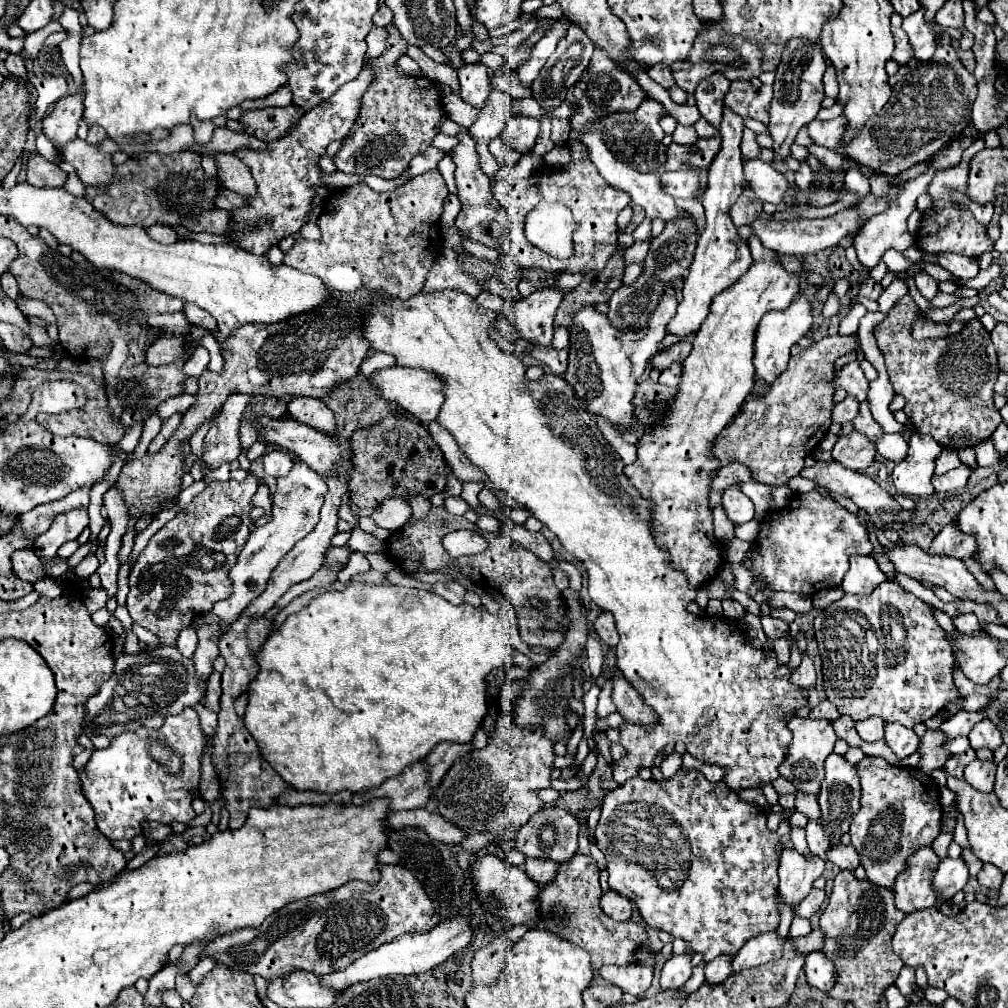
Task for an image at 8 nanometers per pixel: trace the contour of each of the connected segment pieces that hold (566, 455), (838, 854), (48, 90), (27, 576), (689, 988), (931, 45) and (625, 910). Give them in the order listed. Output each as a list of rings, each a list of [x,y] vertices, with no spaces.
[[[444,289],[444,291],[432,291],[432,293],[424,293],[420,291],[418,297],[410,297],[410,299],[398,299],[396,297],[388,297],[384,301],[378,301],[374,305],[370,305],[364,313],[364,327],[362,327],[362,337],[370,343],[370,349],[374,351],[382,351],[382,353],[388,353],[396,359],[396,365],[398,367],[416,367],[416,369],[428,369],[432,373],[438,373],[438,377],[442,379],[444,383],[444,395],[446,395],[446,405],[442,405],[442,413],[438,413],[438,423],[442,427],[446,427],[458,447],[466,453],[466,457],[476,465],[480,467],[486,477],[490,479],[490,483],[496,487],[496,489],[502,489],[506,491],[512,499],[516,499],[520,505],[524,505],[526,509],[530,509],[530,513],[540,519],[552,533],[556,533],[556,537],[560,539],[562,547],[574,555],[576,559],[580,559],[586,569],[588,569],[588,591],[590,591],[590,599],[602,609],[602,611],[610,611],[616,619],[616,625],[618,625],[618,633],[622,635],[620,637],[620,643],[616,645],[616,657],[618,657],[618,669],[622,671],[622,675],[628,679],[628,683],[644,697],[644,701],[648,705],[654,707],[656,715],[658,715],[658,723],[652,725],[652,727],[646,727],[646,725],[632,725],[632,723],[624,723],[622,729],[620,729],[620,743],[626,747],[628,755],[614,763],[612,769],[614,769],[614,781],[616,783],[624,783],[628,781],[630,777],[636,777],[638,775],[638,769],[640,767],[652,767],[654,765],[654,759],[656,759],[656,753],[666,747],[668,743],[678,743],[682,741],[686,745],[686,749],[690,751],[692,757],[704,761],[704,763],[718,763],[720,767],[726,769],[726,777],[724,777],[724,783],[732,789],[732,791],[738,791],[742,787],[758,787],[760,781],[774,781],[778,777],[778,765],[782,763],[782,757],[792,741],[792,733],[790,729],[786,727],[788,719],[792,719],[792,713],[794,709],[800,709],[804,707],[808,701],[800,695],[800,689],[796,685],[792,685],[788,681],[790,677],[790,669],[784,665],[780,667],[776,663],[776,655],[770,655],[768,659],[764,659],[764,653],[762,649],[752,649],[750,643],[746,641],[744,633],[720,619],[720,617],[702,617],[702,615],[690,615],[686,611],[686,605],[690,601],[696,599],[696,591],[692,589],[686,589],[686,577],[682,577],[682,573],[674,573],[674,569],[670,569],[670,565],[666,565],[666,553],[662,553],[662,549],[658,549],[658,545],[654,545],[654,537],[650,533],[650,501],[646,501],[644,497],[638,497],[638,491],[630,485],[628,477],[624,475],[624,463],[622,459],[618,457],[618,453],[606,443],[606,439],[602,437],[596,421],[592,419],[592,415],[588,415],[580,405],[578,397],[574,397],[574,389],[570,389],[570,383],[558,375],[552,375],[552,373],[546,373],[540,381],[528,381],[524,377],[524,363],[522,359],[518,359],[516,355],[512,353],[506,353],[500,349],[500,345],[490,337],[490,327],[492,323],[496,321],[496,313],[494,311],[488,311],[484,309],[482,305],[478,305],[470,295],[458,291],[458,289]]]
[[[842,843],[836,845],[836,847],[830,847],[828,861],[838,865],[840,869],[850,869],[850,871],[854,871],[860,865],[856,849],[852,845],[842,845]]]
[[[28,71],[29,82],[38,92],[35,103],[35,120],[41,121],[48,107],[68,93],[68,84],[63,77],[46,77],[41,79],[34,72]]]
[[[22,549],[22,551],[16,551],[12,555],[12,573],[18,579],[28,581],[32,585],[46,577],[44,565],[42,565],[42,561],[38,559],[38,555],[32,549]]]
[[[702,961],[702,963],[694,969],[694,973],[692,973],[690,981],[682,987],[682,991],[684,991],[684,993],[688,993],[688,995],[690,995],[690,993],[694,993],[694,991],[704,983],[704,965],[706,965],[706,963]]]
[[[922,9],[916,11],[914,15],[906,17],[902,23],[902,29],[908,33],[910,45],[914,49],[914,59],[920,63],[930,61],[930,57],[936,51],[936,37],[934,37],[934,33],[930,33],[930,27],[924,23]]]
[[[616,891],[604,893],[600,905],[616,921],[630,921],[630,917],[632,917],[632,903],[628,899],[624,899],[622,895],[618,895]]]

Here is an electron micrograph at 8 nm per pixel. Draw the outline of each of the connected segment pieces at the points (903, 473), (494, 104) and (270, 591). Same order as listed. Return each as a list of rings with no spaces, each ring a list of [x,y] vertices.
[[[914,433],[910,437],[910,449],[906,457],[892,471],[892,481],[896,489],[912,497],[932,495],[934,489],[930,485],[930,477],[934,473],[935,459],[942,448],[930,435]]]
[[[490,85],[488,99],[478,113],[478,119],[470,127],[470,135],[474,139],[494,139],[494,137],[498,137],[502,133],[506,121],[512,117],[510,115],[510,103],[512,103],[512,99],[504,91]]]
[[[334,475],[334,477],[326,477],[328,483],[328,493],[326,493],[326,501],[320,509],[320,521],[318,525],[302,539],[298,541],[298,545],[294,545],[294,549],[290,549],[290,553],[286,553],[286,557],[278,563],[278,569],[274,569],[274,575],[270,577],[270,585],[266,585],[266,593],[262,593],[262,597],[258,597],[258,601],[254,601],[254,605],[250,605],[250,609],[246,609],[242,615],[264,615],[266,611],[270,611],[274,607],[274,603],[294,585],[300,583],[304,579],[310,579],[322,565],[324,561],[324,553],[330,547],[332,537],[338,533],[336,523],[338,523],[338,507],[342,503],[342,495],[348,491],[348,481],[342,475]]]

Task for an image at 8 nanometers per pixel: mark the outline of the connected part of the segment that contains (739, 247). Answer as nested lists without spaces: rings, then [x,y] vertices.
[[[724,109],[724,119],[720,125],[722,133],[722,149],[718,157],[714,157],[710,169],[708,169],[708,187],[702,195],[702,205],[706,209],[706,229],[700,233],[698,247],[694,253],[694,261],[690,265],[690,273],[684,281],[682,289],[682,301],[678,303],[676,315],[666,325],[666,333],[676,337],[688,337],[698,331],[702,321],[708,315],[708,307],[714,299],[714,295],[722,293],[726,287],[730,287],[734,281],[738,281],[754,263],[750,255],[750,247],[746,241],[742,241],[736,233],[736,227],[730,219],[730,205],[736,201],[736,197],[742,193],[742,155],[740,155],[740,141],[742,141],[742,117],[736,113],[730,113],[730,109]]]

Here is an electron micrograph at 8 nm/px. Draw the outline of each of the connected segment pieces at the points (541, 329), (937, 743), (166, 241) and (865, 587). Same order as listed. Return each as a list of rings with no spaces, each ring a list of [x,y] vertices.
[[[538,289],[526,299],[504,307],[502,315],[516,329],[520,339],[536,345],[550,345],[554,335],[552,321],[562,297],[558,289]]]
[[[928,729],[924,737],[920,737],[920,745],[916,753],[920,755],[918,769],[926,775],[932,775],[934,769],[942,769],[946,759],[950,757],[950,751],[946,749],[946,743],[950,739],[940,729]]]
[[[152,225],[152,227],[146,229],[146,233],[150,235],[150,239],[154,239],[154,241],[158,241],[162,245],[170,245],[170,243],[178,241],[178,235],[166,225]]]
[[[852,557],[842,589],[854,595],[870,595],[882,581],[886,581],[886,575],[878,569],[874,557]]]

